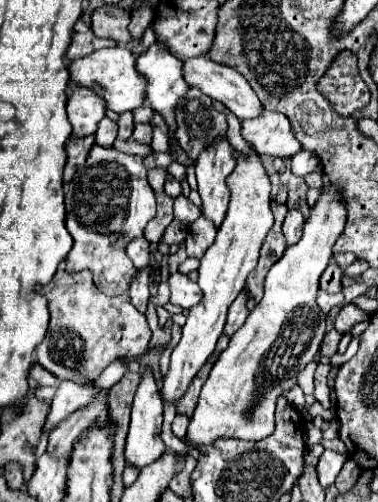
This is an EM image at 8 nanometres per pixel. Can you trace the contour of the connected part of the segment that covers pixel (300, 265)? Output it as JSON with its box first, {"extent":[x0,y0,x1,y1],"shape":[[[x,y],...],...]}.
{"extent":[183,187,345,447],"shape":[[[335,187],[321,189],[321,199],[311,207],[311,217],[305,221],[303,237],[297,245],[287,247],[283,257],[269,269],[261,301],[215,361],[189,419],[183,439],[187,447],[213,445],[225,437],[259,441],[273,433],[277,397],[297,385],[297,375],[319,353],[327,325],[325,313],[317,305],[319,279],[333,257],[333,241],[343,227],[345,207],[339,203],[339,191]]]}

